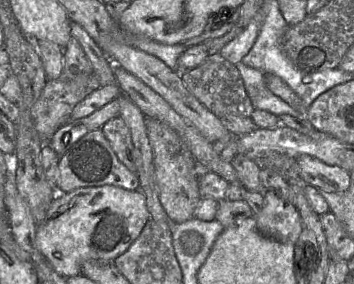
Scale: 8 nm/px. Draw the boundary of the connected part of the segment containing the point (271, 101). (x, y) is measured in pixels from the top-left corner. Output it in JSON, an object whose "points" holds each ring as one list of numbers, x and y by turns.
{"points":[[243,62,238,63,236,67,255,109,265,110,277,116,287,114,296,118,305,118,306,112,294,109,267,88,266,75,263,71,249,67]]}

